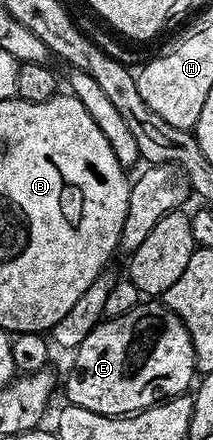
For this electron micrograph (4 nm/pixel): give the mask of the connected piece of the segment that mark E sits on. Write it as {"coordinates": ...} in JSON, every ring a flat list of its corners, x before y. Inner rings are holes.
{"coordinates":[[145,302,127,310,127,314,122,316,102,319,101,323,93,327,91,334,83,338,72,356,73,369,70,370,69,377,63,380,64,399,75,406,83,406,83,410,104,416,131,416,134,412,150,408,152,404,160,404,173,396,188,393,194,383,197,366,193,339,187,326,183,326,181,319,163,302]]}

